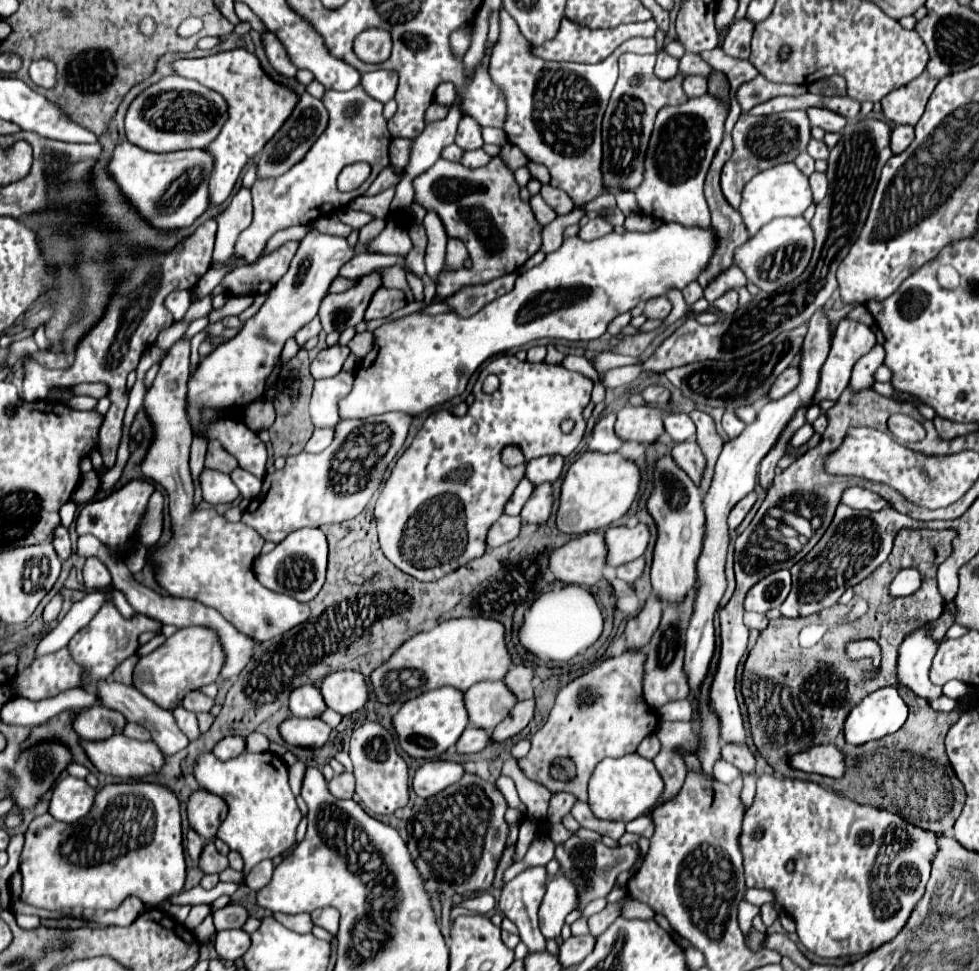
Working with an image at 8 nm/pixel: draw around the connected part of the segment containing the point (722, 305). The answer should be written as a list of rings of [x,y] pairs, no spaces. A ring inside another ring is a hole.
[[[737,289],[727,291],[725,295],[721,295],[721,299],[717,299],[713,305],[715,305],[719,311],[727,313],[727,315],[735,313],[735,311],[737,311]]]

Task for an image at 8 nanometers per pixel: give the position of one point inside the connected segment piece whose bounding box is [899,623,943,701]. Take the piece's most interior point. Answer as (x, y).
(916, 654)

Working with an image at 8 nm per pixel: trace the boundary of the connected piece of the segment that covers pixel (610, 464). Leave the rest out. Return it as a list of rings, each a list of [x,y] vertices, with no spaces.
[[[583,453],[567,471],[559,509],[557,509],[557,529],[569,535],[581,535],[601,527],[613,525],[621,519],[639,491],[639,469],[635,463],[627,461],[619,453]]]

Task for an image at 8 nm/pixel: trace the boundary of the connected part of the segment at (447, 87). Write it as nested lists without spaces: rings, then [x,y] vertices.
[[[441,83],[435,89],[433,101],[439,103],[439,105],[445,105],[445,107],[453,107],[453,103],[455,103],[455,85],[453,83]]]

